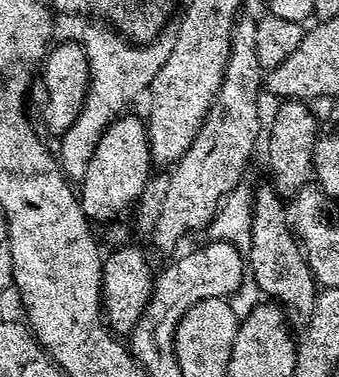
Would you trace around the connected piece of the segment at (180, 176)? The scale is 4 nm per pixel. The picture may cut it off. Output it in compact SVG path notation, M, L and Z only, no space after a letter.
M246 16L239 17L234 24L224 78L220 80L212 108L208 108L204 124L200 132L196 132L196 140L192 140L192 148L188 148L188 152L184 152L182 159L174 163L169 171L171 174L166 182L166 191L162 194L162 207L154 222L154 246L158 250L172 249L189 230L205 231L217 214L223 198L227 198L243 181L242 173L254 154L254 141L258 138L258 89L261 91L264 86L264 74L256 60L257 27L257 21Z

